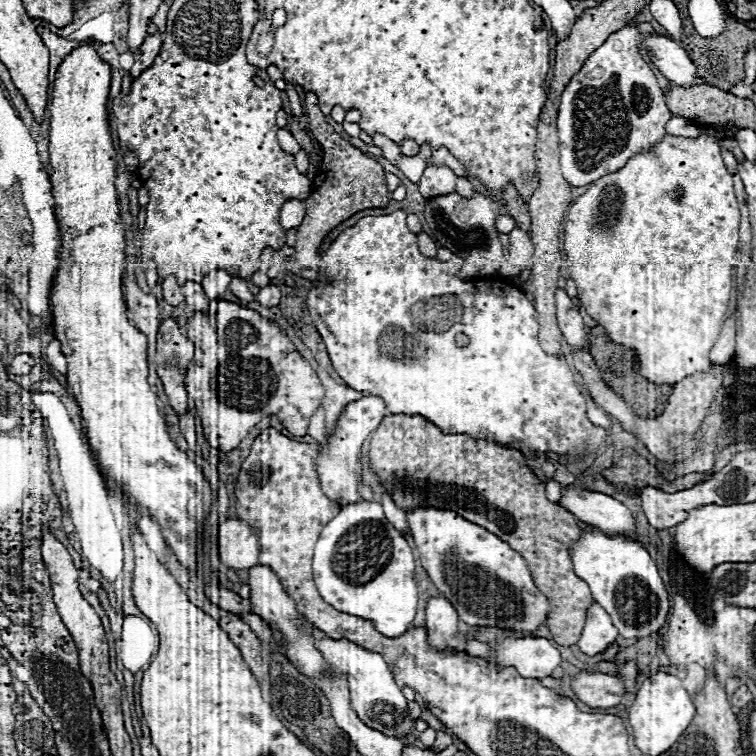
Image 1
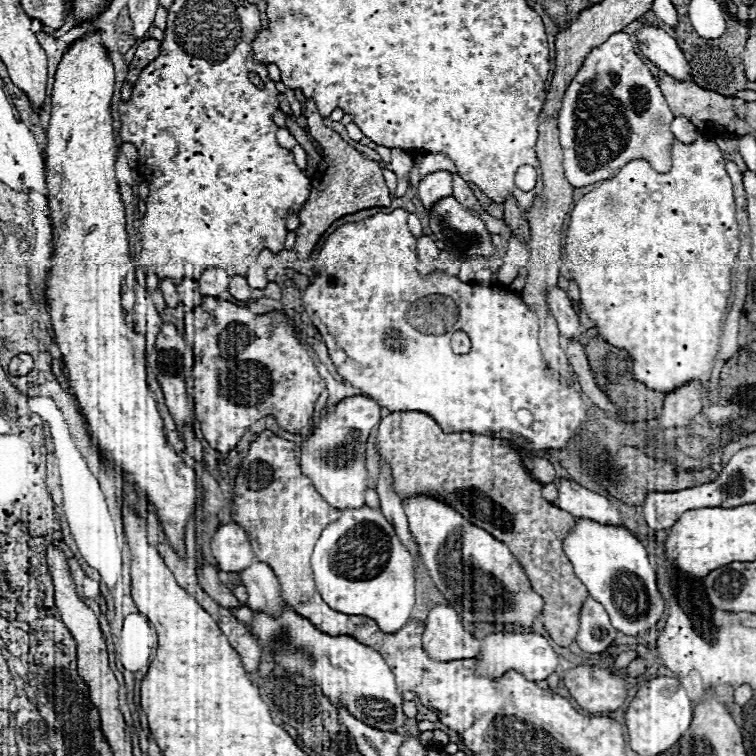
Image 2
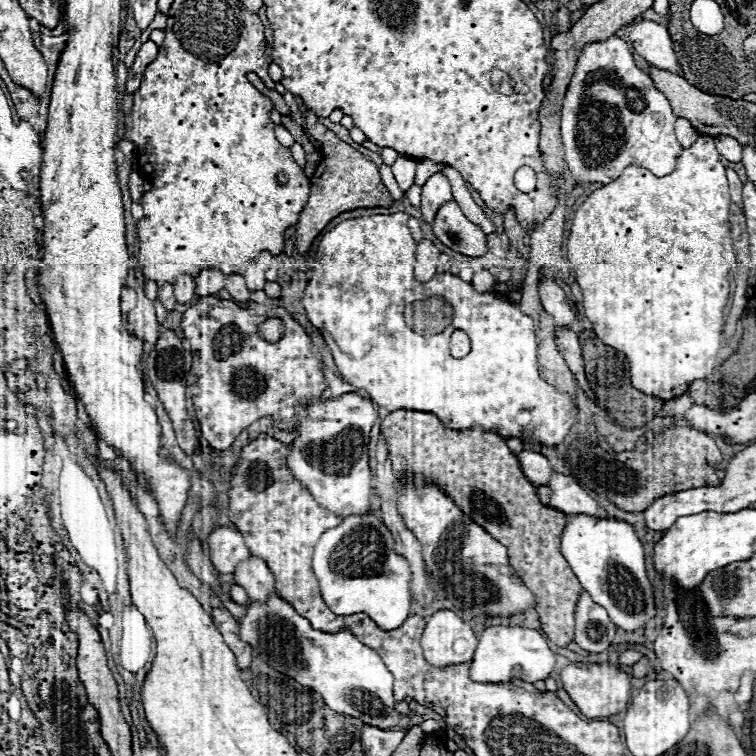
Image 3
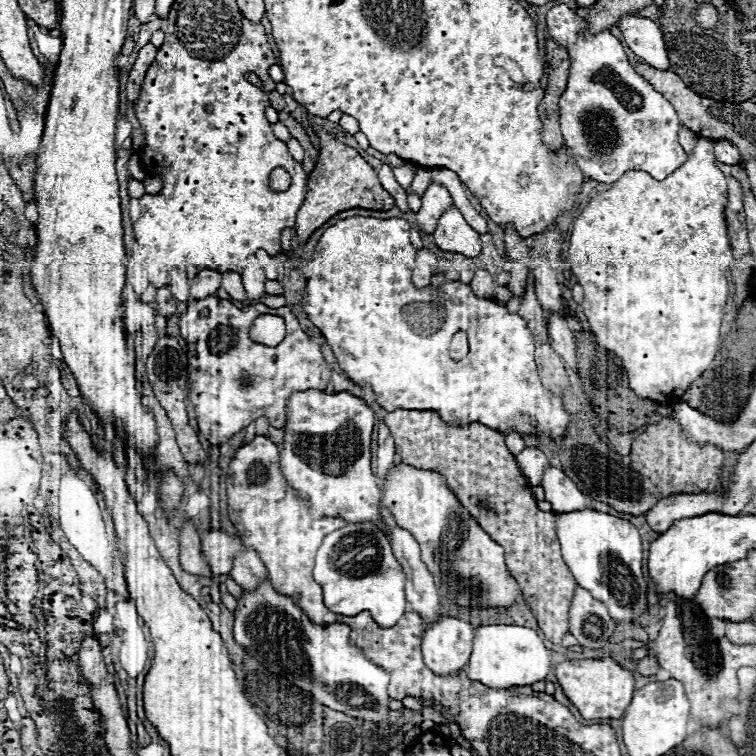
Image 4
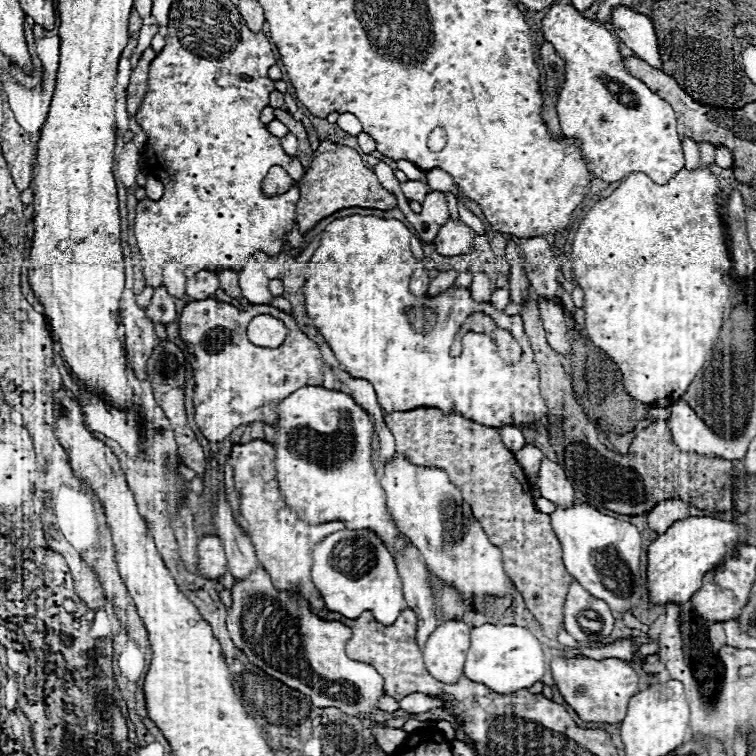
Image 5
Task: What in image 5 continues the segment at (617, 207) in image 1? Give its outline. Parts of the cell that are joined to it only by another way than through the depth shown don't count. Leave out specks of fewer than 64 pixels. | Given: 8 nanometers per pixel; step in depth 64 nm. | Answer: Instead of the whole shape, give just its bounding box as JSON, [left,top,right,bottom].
[570,142,734,406]

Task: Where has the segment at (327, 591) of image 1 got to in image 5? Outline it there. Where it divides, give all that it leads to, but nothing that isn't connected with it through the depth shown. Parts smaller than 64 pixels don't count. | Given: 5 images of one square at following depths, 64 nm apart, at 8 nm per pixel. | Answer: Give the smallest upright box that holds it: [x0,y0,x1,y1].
[312,530,406,626]

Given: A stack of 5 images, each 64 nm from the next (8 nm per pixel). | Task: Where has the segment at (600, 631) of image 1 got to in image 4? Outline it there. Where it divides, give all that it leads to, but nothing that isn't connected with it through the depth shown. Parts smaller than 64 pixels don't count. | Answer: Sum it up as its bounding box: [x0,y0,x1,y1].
[570,588,616,650]

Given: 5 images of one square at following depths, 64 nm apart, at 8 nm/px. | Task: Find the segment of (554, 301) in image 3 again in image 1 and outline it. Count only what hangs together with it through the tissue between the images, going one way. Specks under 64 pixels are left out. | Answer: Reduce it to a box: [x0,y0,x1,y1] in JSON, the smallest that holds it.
[556,290,590,350]

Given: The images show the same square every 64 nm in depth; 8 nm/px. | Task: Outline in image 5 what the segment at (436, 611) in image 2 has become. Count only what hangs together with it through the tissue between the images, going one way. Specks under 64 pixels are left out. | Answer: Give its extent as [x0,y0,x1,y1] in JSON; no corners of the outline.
[424,620,470,684]

